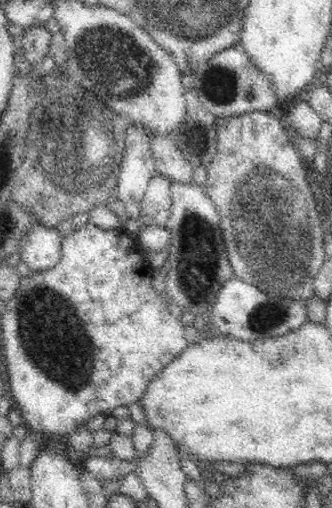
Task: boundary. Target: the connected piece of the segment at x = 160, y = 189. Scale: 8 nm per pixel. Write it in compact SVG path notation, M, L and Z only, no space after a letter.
M163 175L151 178L140 206L140 218L144 227L166 228L171 218L172 198L170 180Z

